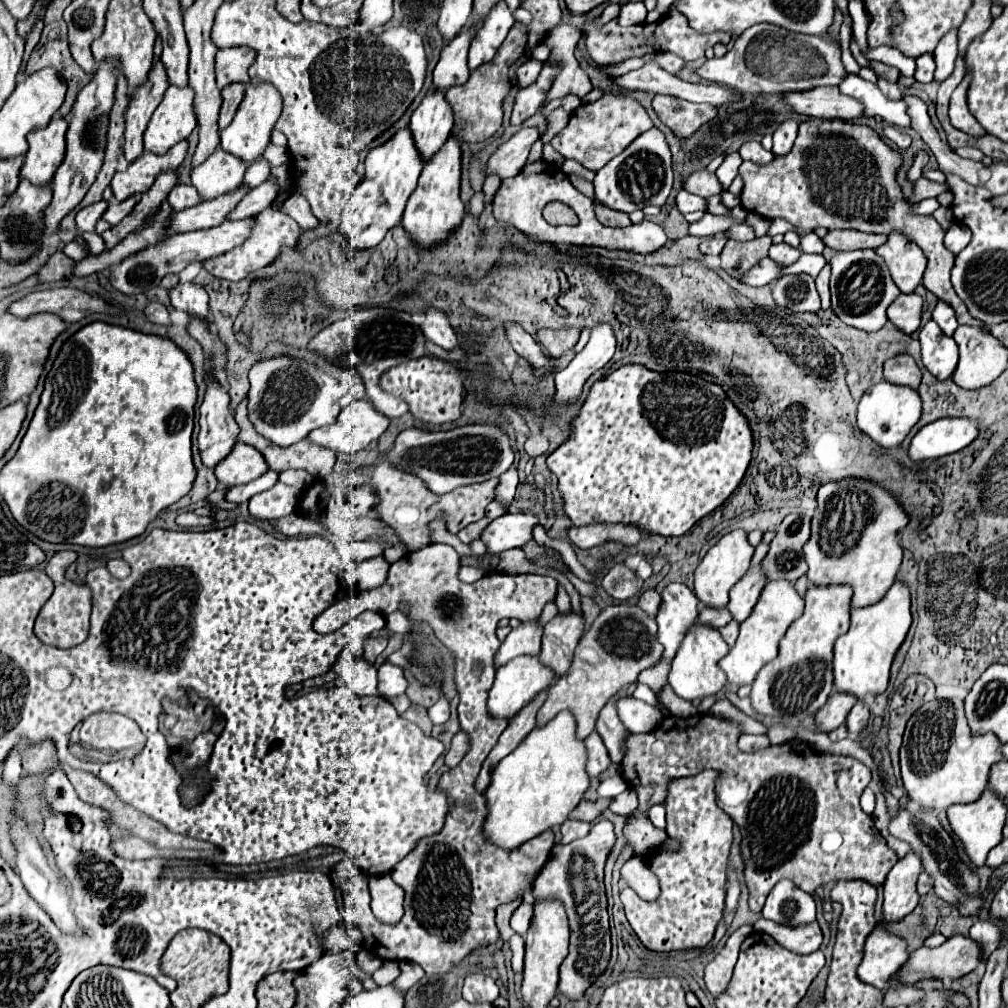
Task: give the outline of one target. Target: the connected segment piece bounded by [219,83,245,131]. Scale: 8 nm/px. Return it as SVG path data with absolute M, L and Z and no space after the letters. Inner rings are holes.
M237 83L237 85L227 85L221 95L223 95L223 105L221 105L221 113L219 113L219 131L223 131L231 121L233 121L233 115L243 99L243 93L245 93L245 85L243 83Z

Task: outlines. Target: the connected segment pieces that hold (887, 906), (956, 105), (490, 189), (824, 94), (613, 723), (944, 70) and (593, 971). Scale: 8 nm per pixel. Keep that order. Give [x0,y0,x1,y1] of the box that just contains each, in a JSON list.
[[883,851,923,923],[949,75,985,137],[482,177,501,207],[783,87,863,121],[597,701,629,763],[933,29,957,81],[535,819,615,999]]

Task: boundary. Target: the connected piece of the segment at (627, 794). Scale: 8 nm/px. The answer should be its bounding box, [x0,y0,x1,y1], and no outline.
[609,789,637,817]

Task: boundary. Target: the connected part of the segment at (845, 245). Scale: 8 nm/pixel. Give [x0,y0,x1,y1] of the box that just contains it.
[821,231,885,251]

